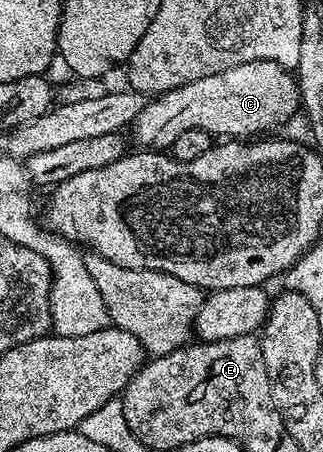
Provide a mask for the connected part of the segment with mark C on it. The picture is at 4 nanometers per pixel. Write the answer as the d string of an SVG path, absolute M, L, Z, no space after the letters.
M247 61L231 69L193 79L190 83L150 98L144 109L133 118L131 130L138 148L169 149L172 148L175 137L179 137L179 133L187 133L187 129L203 129L214 137L257 137L272 132L269 131L272 127L280 128L288 123L289 118L298 114L298 111L297 81L286 68L271 61Z

